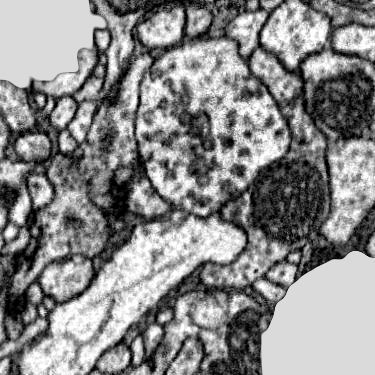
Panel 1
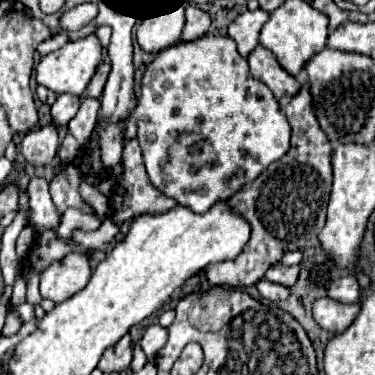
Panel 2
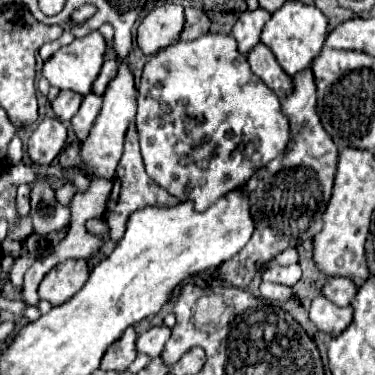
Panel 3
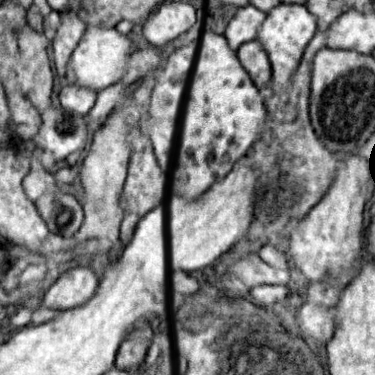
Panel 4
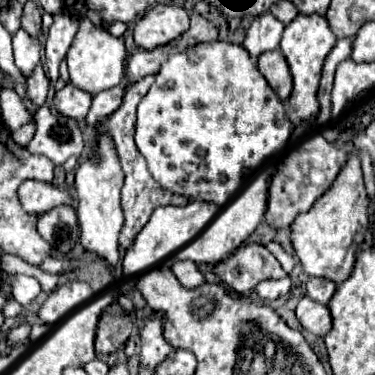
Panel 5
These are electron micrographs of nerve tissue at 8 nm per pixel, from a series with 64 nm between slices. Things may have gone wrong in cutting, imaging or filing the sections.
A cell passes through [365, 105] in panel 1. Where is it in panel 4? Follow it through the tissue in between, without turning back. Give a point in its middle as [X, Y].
[350, 97]

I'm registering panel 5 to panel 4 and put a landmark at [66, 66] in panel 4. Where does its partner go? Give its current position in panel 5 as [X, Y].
[60, 70]

